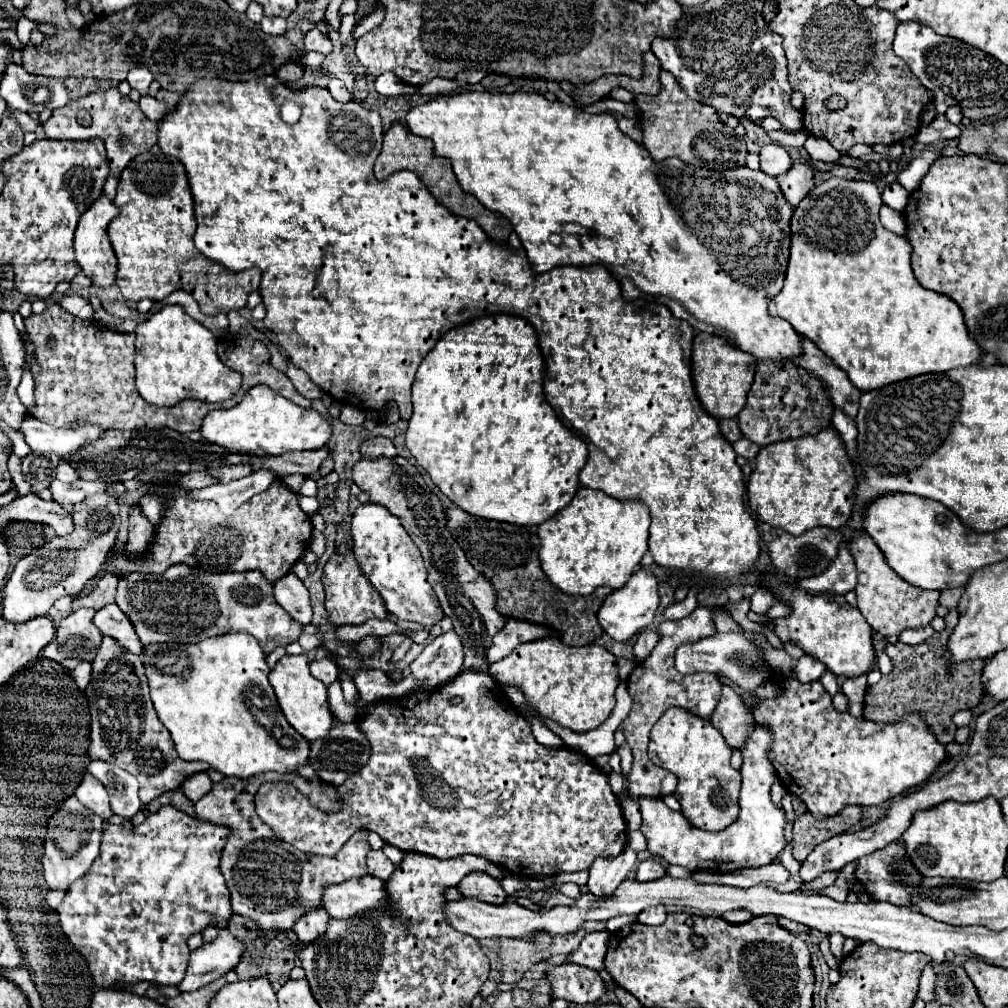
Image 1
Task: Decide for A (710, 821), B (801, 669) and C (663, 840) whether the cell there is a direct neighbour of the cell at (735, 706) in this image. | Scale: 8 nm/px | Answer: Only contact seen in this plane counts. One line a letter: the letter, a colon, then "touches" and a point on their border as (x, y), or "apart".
A: touches (721, 734)
B: apart
C: touches (747, 735)

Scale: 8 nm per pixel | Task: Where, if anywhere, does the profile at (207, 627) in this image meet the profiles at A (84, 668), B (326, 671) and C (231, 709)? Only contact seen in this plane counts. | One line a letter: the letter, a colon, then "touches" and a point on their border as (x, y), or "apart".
A: apart
B: apart
C: touches (211, 637)

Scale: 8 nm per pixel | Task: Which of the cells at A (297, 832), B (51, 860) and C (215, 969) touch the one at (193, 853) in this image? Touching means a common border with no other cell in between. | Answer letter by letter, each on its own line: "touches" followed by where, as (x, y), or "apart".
A: apart
B: touches (93, 861)
C: touches (185, 969)

